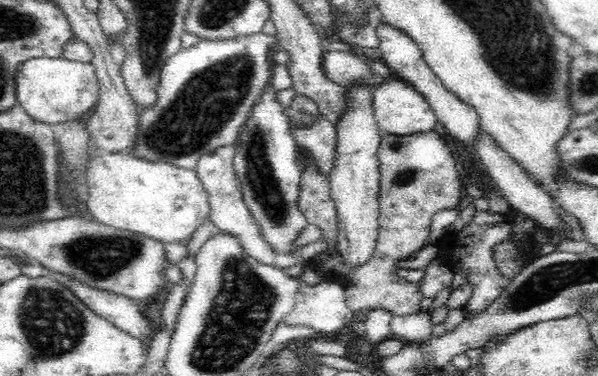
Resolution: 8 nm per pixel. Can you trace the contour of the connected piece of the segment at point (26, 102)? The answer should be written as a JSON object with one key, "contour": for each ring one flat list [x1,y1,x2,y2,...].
{"contour":[[33,57,16,70,16,99,36,121,56,125,74,118,88,118,99,96,97,73,92,62,68,61,62,57]]}

